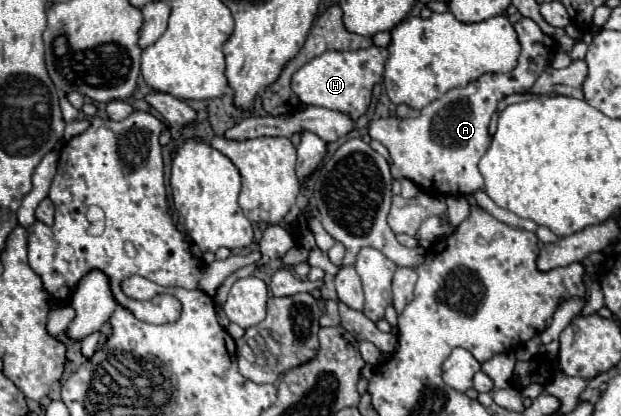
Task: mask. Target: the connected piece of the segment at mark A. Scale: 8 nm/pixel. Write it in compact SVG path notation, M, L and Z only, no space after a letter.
M522 18L520 22L514 24L514 28L516 28L518 40L522 44L522 54L520 54L518 66L512 72L508 72L508 74L484 74L476 82L470 82L466 88L454 88L454 90L446 92L442 98L424 106L420 116L416 116L416 118L390 116L390 118L372 120L368 124L370 138L384 144L390 152L390 160L392 160L390 162L390 172L392 172L394 180L408 178L416 186L420 186L424 192L434 194L434 196L436 194L440 194L440 196L474 194L476 190L484 190L484 180L482 180L482 174L478 172L478 160L482 158L482 154L486 152L486 148L492 142L492 136L488 132L492 112L496 110L498 102L504 96L516 94L516 92L528 92L532 88L532 84L536 82L536 78L542 74L542 70L548 66L548 58L550 58L552 48L556 48L556 42L550 36L546 36L540 30L540 26L530 18Z

